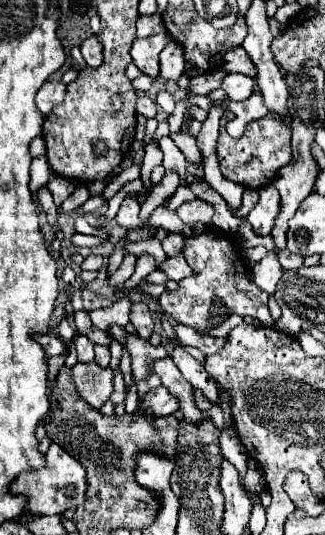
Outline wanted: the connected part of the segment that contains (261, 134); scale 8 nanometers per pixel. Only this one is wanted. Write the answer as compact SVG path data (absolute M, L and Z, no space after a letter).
M231 112L221 116L221 130L217 140L217 154L223 176L247 188L269 186L275 180L275 174L291 162L291 130L287 130L287 126L283 126L283 122L279 122L279 118L269 112L265 118L249 122L241 138L231 138L225 130L229 120L233 120Z

